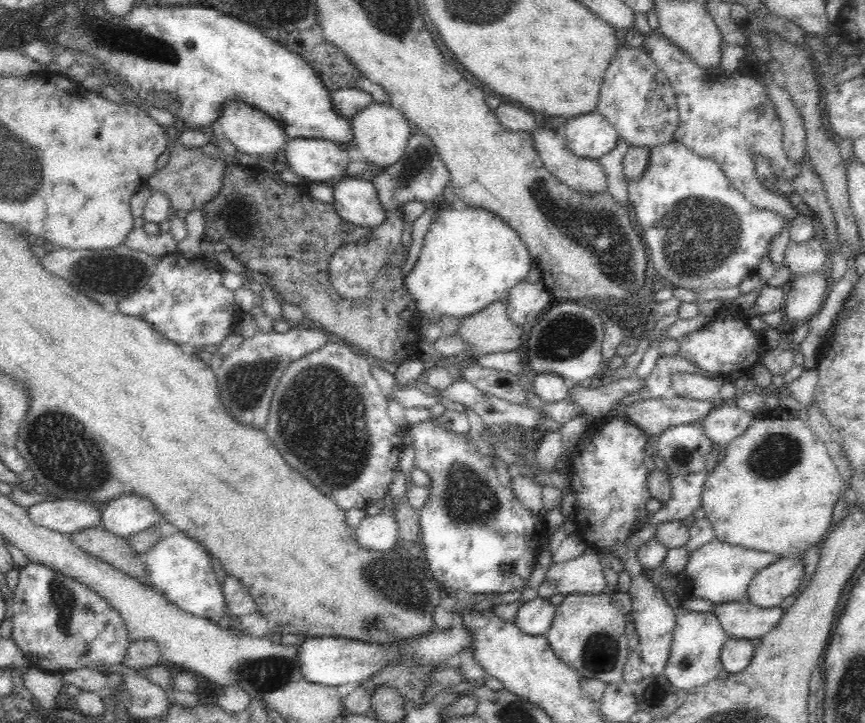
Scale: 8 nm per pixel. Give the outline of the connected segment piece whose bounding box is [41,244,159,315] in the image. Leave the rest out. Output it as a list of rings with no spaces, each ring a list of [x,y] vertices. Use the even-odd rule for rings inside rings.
[[[124,244],[102,250],[70,250],[59,247],[41,258],[42,267],[78,288],[78,291],[98,302],[104,311],[112,315],[120,313],[118,304],[126,296],[148,284],[158,268],[158,261],[158,258],[140,250],[132,250]]]

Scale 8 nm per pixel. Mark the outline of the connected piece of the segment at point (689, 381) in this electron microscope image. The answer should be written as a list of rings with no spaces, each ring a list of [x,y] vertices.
[[[676,373],[671,378],[671,394],[694,400],[716,400],[725,379],[712,379],[702,374]]]

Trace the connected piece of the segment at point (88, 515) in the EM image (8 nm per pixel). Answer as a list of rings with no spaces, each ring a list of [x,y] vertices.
[[[56,499],[36,502],[26,507],[26,511],[32,523],[70,534],[88,527],[100,527],[100,507],[93,502]]]

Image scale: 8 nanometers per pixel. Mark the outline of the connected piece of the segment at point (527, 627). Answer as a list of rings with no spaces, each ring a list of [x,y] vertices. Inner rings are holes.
[[[533,598],[520,604],[514,614],[515,625],[527,635],[546,635],[554,618],[555,606],[548,599]]]

